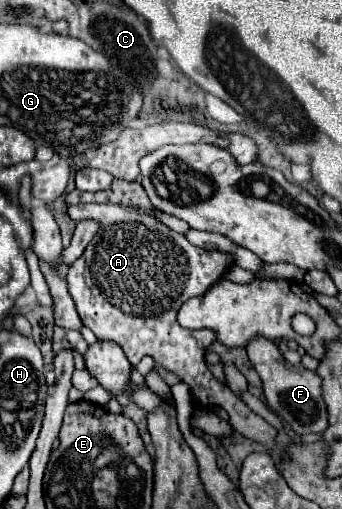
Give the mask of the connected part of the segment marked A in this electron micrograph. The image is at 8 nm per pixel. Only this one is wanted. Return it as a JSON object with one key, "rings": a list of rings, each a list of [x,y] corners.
{"rings":[[[77,204],[73,214],[73,220],[95,218],[101,222],[99,232],[83,256],[69,266],[65,278],[83,324],[101,342],[117,342],[133,366],[143,356],[151,356],[161,368],[189,384],[197,410],[223,408],[229,412],[231,424],[245,430],[245,438],[271,448],[277,430],[251,412],[205,364],[205,350],[215,342],[214,332],[205,328],[185,330],[175,318],[183,302],[193,296],[203,296],[209,286],[225,278],[233,266],[233,254],[201,250],[159,220],[145,214],[131,214],[115,204]]]}

